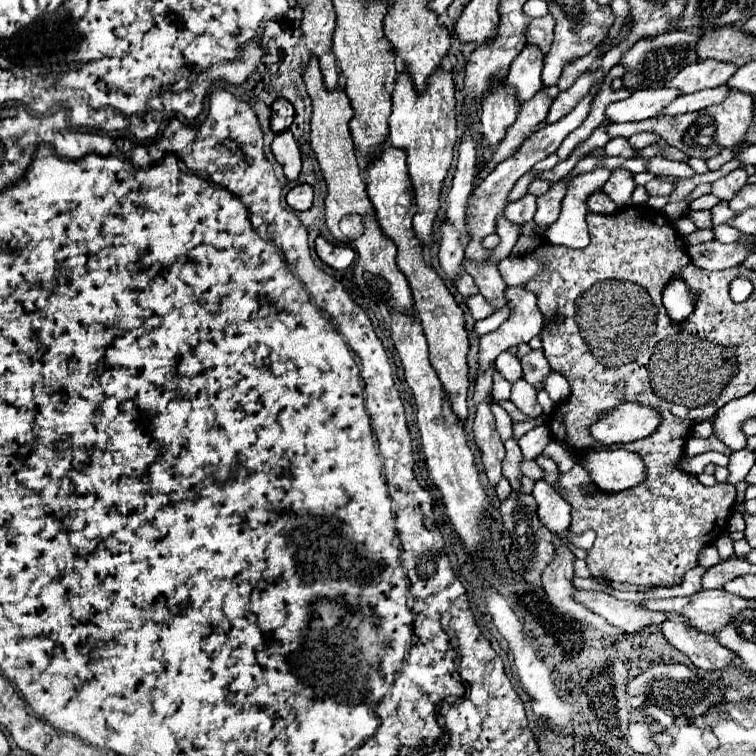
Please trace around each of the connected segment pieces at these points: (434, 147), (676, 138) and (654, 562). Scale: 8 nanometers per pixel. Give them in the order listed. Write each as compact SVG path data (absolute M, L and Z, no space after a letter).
M438 67L438 71L434 71L428 81L426 81L426 89L422 93L416 91L410 75L406 73L406 69L402 73L398 73L396 77L396 85L392 91L392 115L388 119L390 131L388 131L388 139L394 147L406 149L408 155L408 171L412 177L412 185L414 185L414 193L416 193L416 207L418 213L414 215L414 231L418 235L418 239L422 243L432 243L432 223L436 219L436 211L440 207L440 191L442 191L442 181L450 169L452 163L452 151L456 145L456 95L454 95L454 75L452 71Z
M732 91L724 103L714 105L714 107L706 107L700 113L688 113L686 117L660 117L660 119L632 123L632 135L640 133L640 131L658 133L668 145L678 147L688 157L710 159L710 157L718 155L724 147L738 149L738 145L742 145L746 141L746 133L748 133L748 127L752 123L752 117L754 117L752 97L748 93Z
M638 439L634 443L618 443L610 449L624 447L626 451L634 451L642 455L648 477L644 483L630 491L622 493L606 493L600 489L592 489L584 493L582 489L592 485L590 475L576 463L568 473L560 475L556 491L568 499L572 505L572 523L570 523L570 533L580 535L588 529L596 531L596 541L592 549L588 549L586 563L592 571L592 575L602 575L608 581L624 581L624 583L634 583L634 585L644 585L644 587L656 587L656 585L678 585L684 577L686 571L698 565L698 553L702 547L714 543L724 531L726 523L730 517L732 503L736 499L734 485L730 483L716 483L714 487L706 487L698 481L696 475L690 475L682 469L678 469L678 461L684 455L684 443L686 439Z

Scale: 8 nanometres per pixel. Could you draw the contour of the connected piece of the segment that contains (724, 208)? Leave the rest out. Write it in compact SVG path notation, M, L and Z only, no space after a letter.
M722 201L712 209L712 213L714 213L714 225L728 223L730 219L734 219L734 217L736 217L736 213L728 207L728 203L722 203Z

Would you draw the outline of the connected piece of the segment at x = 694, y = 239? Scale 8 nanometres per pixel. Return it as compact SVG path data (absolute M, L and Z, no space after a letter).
M698 229L698 231L694 231L694 233L690 233L690 235L686 237L688 245L696 245L696 243L704 243L704 241L712 241L712 239L714 239L714 233L712 233L712 231L704 231L704 229Z

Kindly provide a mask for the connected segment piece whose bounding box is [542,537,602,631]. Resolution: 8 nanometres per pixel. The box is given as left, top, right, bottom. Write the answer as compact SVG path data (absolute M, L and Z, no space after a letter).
M556 537L556 557L550 563L550 567L546 567L544 575L542 575L542 585L544 591L548 595L548 601L558 609L558 613L572 617L578 623L584 623L592 629L602 629L602 617L592 613L590 609L586 609L582 603L574 601L574 593L576 587L572 585L572 569L570 569L570 555L572 551L564 545L564 541L560 537Z

